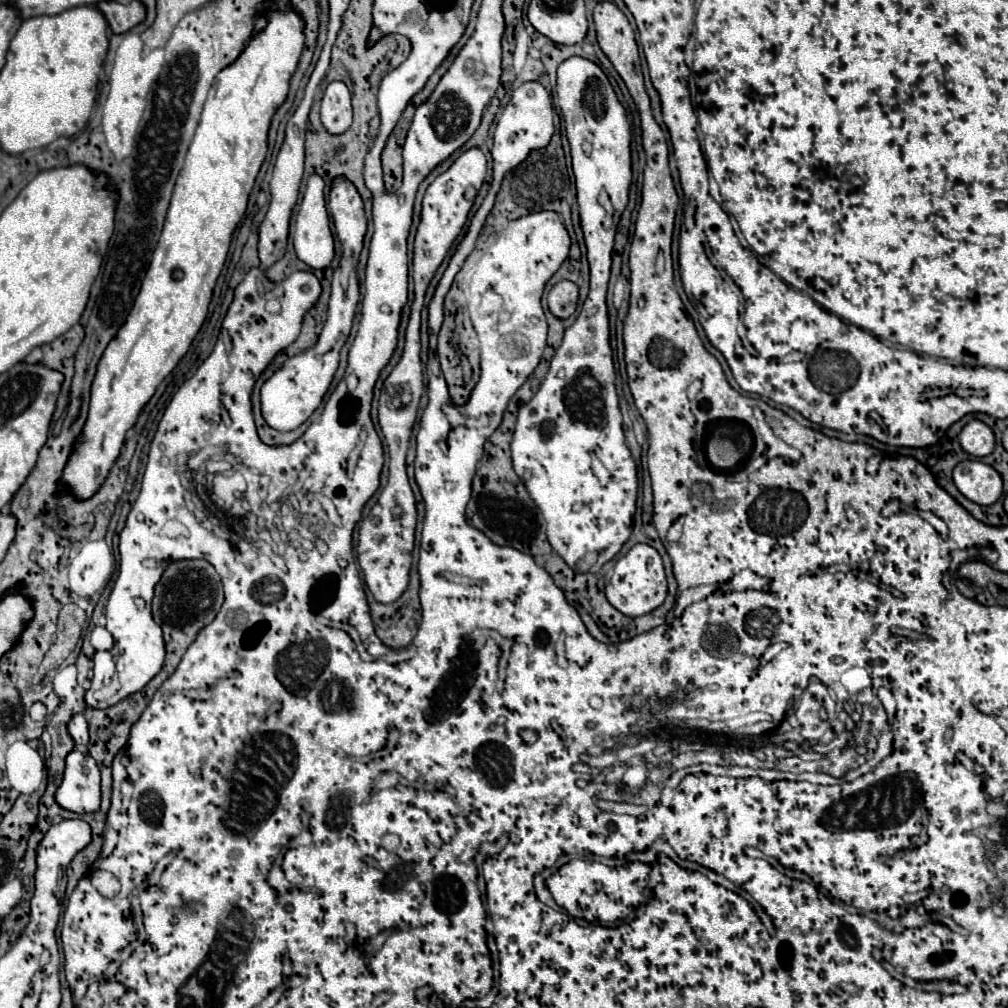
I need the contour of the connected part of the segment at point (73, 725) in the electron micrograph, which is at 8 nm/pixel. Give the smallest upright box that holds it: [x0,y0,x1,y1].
[67,714,89,746]

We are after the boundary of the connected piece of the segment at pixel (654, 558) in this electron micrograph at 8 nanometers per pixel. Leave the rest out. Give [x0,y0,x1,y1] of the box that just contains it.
[605,544,667,618]

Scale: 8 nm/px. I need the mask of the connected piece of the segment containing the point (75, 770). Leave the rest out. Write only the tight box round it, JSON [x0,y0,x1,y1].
[55,754,101,812]

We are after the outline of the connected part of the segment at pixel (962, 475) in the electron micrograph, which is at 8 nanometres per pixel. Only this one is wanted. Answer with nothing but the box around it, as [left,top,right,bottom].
[953,460,1003,506]

